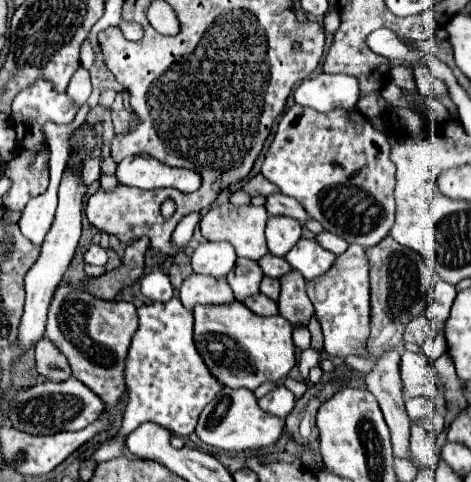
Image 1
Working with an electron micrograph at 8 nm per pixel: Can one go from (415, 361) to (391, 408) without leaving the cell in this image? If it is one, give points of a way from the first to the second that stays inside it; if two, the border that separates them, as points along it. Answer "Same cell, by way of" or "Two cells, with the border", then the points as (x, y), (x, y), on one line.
Two cells, with the border (401, 351), (399, 369), (402, 379), (404, 396), (406, 397)

